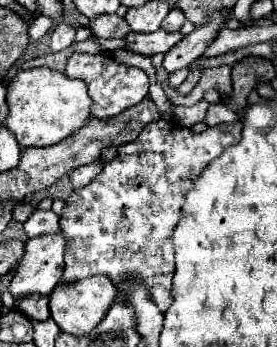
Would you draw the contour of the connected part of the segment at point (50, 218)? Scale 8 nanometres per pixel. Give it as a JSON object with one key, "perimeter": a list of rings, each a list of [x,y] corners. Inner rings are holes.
{"perimeter":[[[34,209],[34,213],[24,223],[24,231],[28,237],[40,237],[40,235],[54,235],[60,231],[60,217],[54,211],[42,211]]]}

